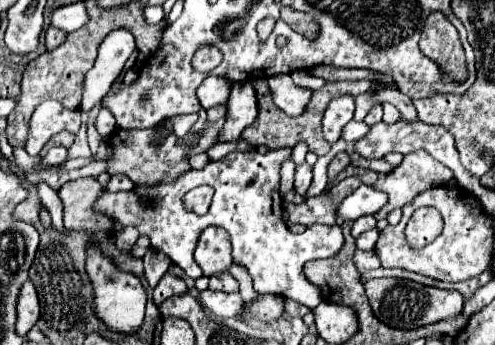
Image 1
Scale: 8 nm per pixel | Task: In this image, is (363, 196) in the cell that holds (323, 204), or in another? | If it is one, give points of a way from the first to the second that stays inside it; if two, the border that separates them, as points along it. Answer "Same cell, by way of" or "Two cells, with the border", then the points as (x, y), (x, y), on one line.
Two cells, with the border (335, 225), (336, 211), (340, 203), (363, 184)

